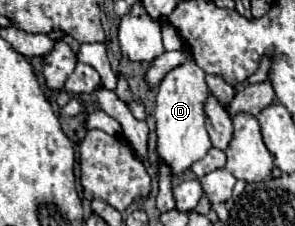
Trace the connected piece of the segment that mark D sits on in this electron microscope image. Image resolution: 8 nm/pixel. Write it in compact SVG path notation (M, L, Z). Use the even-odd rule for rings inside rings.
M189 61L181 67L171 69L157 93L155 121L157 121L157 157L163 165L171 169L171 177L183 175L195 161L199 161L213 145L205 131L203 105L209 95L205 87L205 73L197 67L195 61Z

